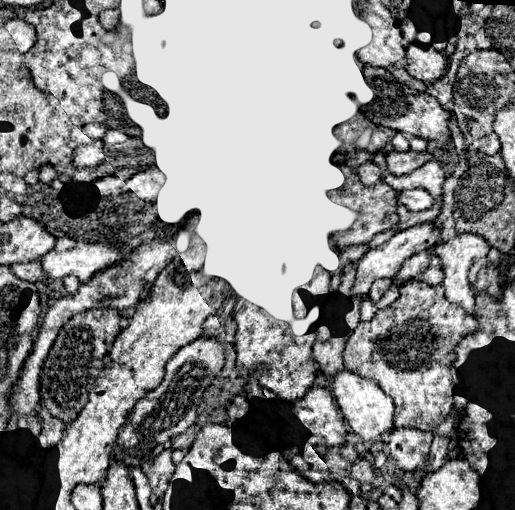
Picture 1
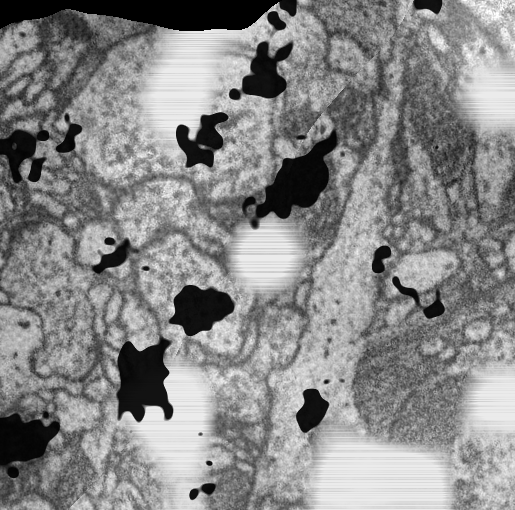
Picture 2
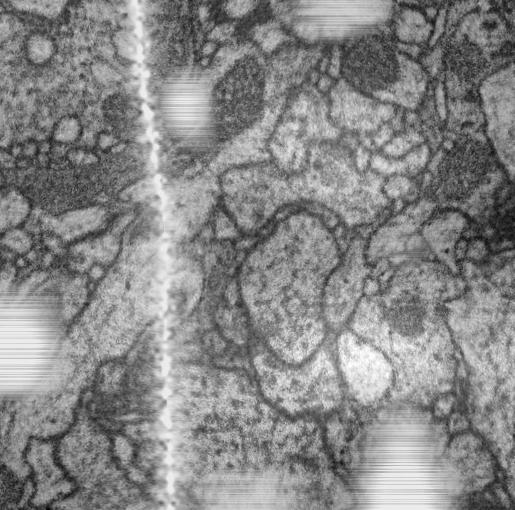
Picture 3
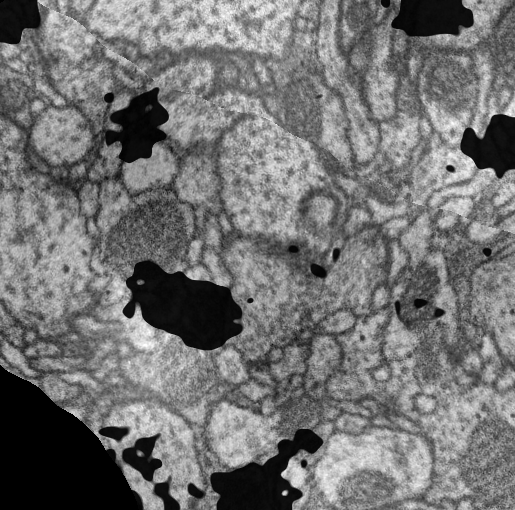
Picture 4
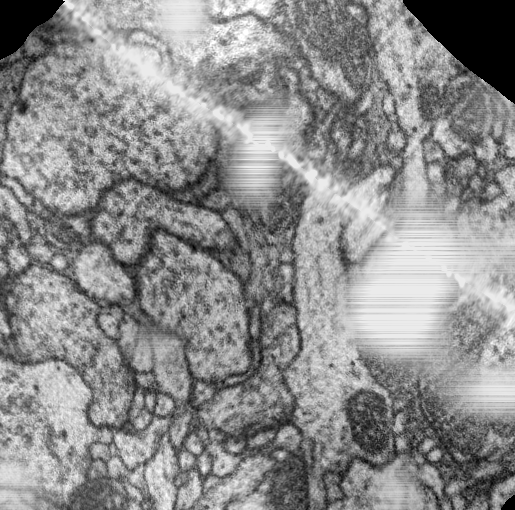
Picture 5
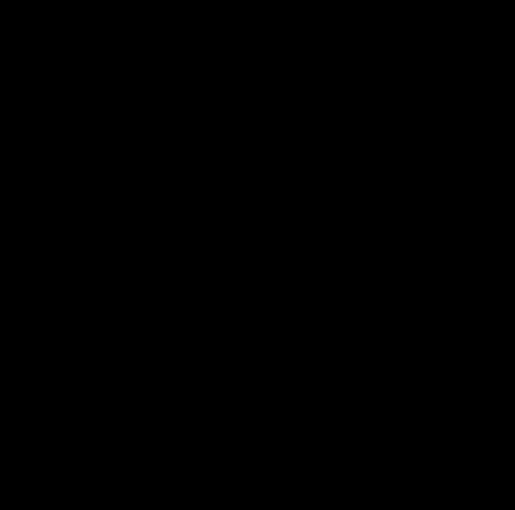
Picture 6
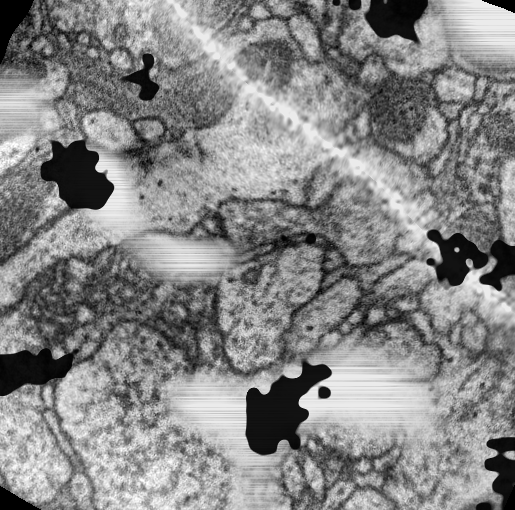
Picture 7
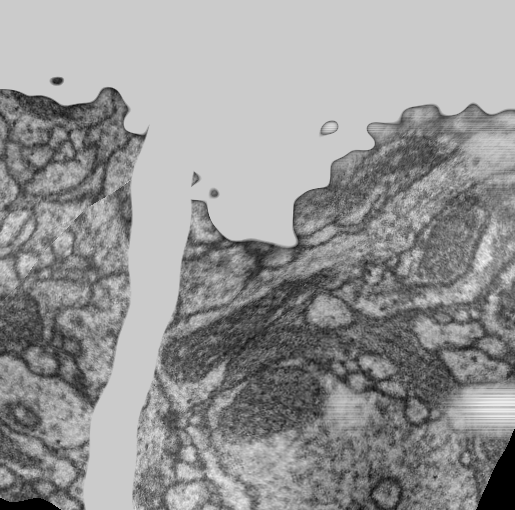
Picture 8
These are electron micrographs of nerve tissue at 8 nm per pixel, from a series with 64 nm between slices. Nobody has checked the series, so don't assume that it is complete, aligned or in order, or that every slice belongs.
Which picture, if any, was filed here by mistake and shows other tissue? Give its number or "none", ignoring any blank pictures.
none

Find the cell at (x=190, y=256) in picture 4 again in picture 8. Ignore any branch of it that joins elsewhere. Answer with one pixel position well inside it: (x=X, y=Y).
(x=76, y=137)

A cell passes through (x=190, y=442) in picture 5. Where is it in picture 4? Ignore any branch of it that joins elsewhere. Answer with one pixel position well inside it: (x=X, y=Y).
(x=229, y=363)

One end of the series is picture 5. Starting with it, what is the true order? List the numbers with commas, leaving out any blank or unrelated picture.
5, 2, 7, 3, 1, 8, 4

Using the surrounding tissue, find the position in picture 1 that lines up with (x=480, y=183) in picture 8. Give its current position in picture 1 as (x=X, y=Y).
(x=66, y=426)

